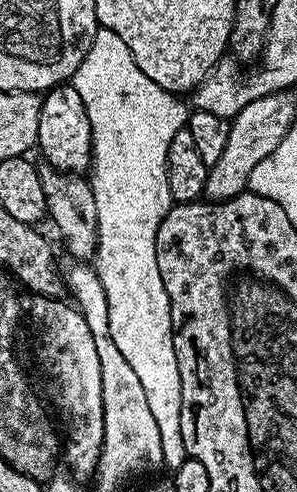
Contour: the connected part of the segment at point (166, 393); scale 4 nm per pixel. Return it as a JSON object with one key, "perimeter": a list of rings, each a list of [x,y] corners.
{"perimeter":[[[101,26],[96,28],[94,41],[86,57],[82,57],[82,65],[78,65],[72,74],[70,86],[78,89],[78,97],[82,97],[86,117],[90,121],[90,182],[98,221],[94,270],[102,281],[102,289],[106,289],[106,301],[110,305],[110,335],[114,337],[122,357],[130,361],[138,381],[142,381],[142,393],[150,405],[150,413],[154,413],[154,421],[158,421],[158,433],[162,437],[163,466],[174,473],[189,458],[189,453],[182,441],[182,385],[172,340],[170,301],[162,285],[162,273],[158,273],[156,230],[174,206],[170,185],[166,181],[166,153],[170,153],[174,133],[187,128],[190,107],[185,100],[185,104],[180,100],[183,98],[179,94],[150,81],[150,77],[138,69],[138,61],[134,61],[130,49],[126,49],[126,41],[122,41],[118,33]]]}

